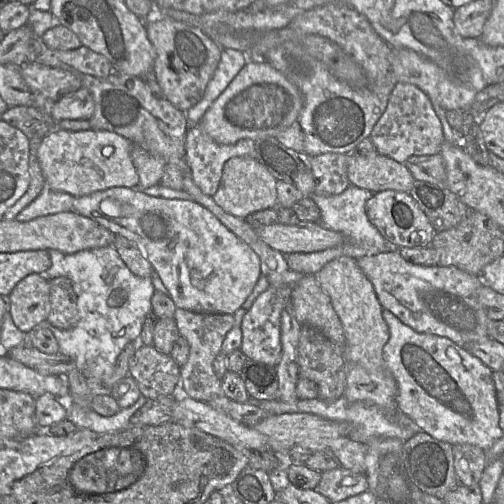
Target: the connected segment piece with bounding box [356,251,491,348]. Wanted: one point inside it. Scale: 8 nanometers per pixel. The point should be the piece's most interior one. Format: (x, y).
(442, 300)

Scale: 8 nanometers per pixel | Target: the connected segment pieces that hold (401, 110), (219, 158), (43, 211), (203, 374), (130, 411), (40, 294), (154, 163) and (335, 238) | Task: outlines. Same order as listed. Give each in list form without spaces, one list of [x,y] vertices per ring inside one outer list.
[[[401,82],[395,84],[385,111],[372,129],[370,139],[379,154],[402,164],[411,156],[439,153],[445,141],[440,119],[429,97],[417,86]]]
[[[199,124],[188,128],[185,137],[185,159],[194,183],[205,195],[213,197],[217,192],[223,166],[234,157],[256,159],[254,141],[242,139],[235,144],[221,145],[210,138]]]
[[[44,181],[44,188],[39,195],[15,219],[27,222],[41,216],[73,211],[73,202],[72,195],[54,191],[46,186]]]
[[[176,308],[174,320],[179,331],[189,345],[187,362],[180,367],[180,394],[195,400],[209,402],[223,395],[220,379],[213,369],[213,361],[222,351],[222,343],[234,326],[233,315],[192,312]]]
[[[140,395],[132,406],[120,409],[113,416],[99,415],[90,407],[82,407],[72,402],[72,400],[63,400],[63,406],[66,410],[66,418],[74,424],[76,430],[88,429],[97,434],[103,434],[127,428],[130,417],[132,417],[147,400],[148,399]]]
[[[29,274],[20,280],[6,297],[7,312],[15,326],[30,333],[47,320],[50,311],[50,288],[42,274]]]
[[[133,144],[131,159],[139,177],[137,189],[142,191],[160,184],[166,165],[163,158],[152,155],[141,146]]]
[[[299,221],[295,225],[277,222],[254,230],[265,244],[284,255],[323,251],[344,241],[339,232],[325,229],[314,222]]]

